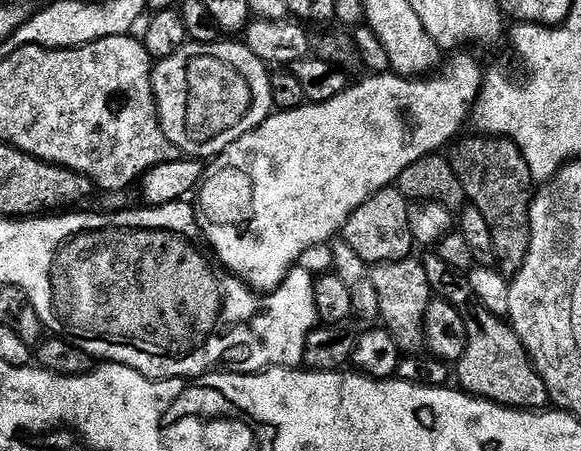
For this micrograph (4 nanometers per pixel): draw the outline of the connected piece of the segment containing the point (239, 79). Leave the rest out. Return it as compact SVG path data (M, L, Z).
M187 42L183 48L175 50L175 54L154 63L153 99L157 102L157 120L161 123L163 134L177 147L178 153L189 158L196 158L201 146L215 142L219 136L227 136L229 132L243 128L243 122L255 108L255 94L245 74L237 68L233 74L219 56L201 52L199 44L192 42Z

